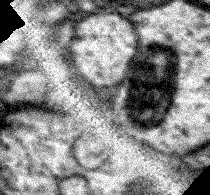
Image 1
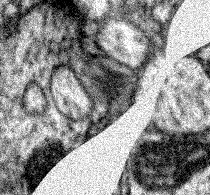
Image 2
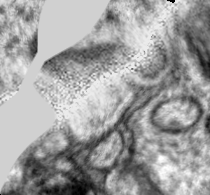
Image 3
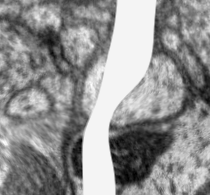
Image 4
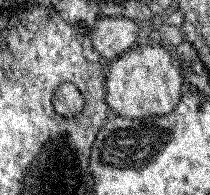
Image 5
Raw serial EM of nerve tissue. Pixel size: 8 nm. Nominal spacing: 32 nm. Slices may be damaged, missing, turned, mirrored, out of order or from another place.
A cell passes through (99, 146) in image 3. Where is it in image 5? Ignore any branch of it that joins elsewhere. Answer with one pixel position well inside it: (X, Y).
(114, 37)

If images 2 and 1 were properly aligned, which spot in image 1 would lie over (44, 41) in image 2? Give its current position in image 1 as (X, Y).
(35, 147)

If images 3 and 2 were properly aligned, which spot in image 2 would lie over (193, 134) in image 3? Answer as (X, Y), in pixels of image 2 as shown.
(46, 75)

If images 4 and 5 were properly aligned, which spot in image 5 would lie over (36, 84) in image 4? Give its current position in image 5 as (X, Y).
(64, 78)

